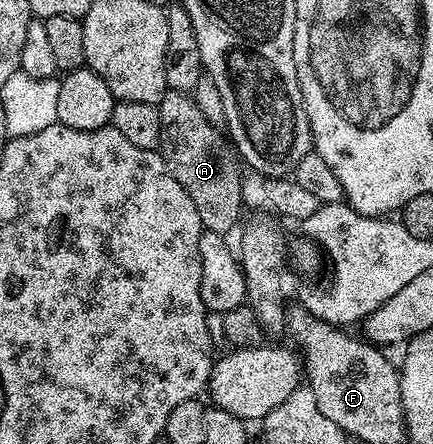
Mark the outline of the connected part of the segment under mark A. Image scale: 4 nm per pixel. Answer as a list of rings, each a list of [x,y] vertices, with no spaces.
[[[167,90],[157,108],[160,113],[162,160],[168,165],[172,177],[176,177],[180,185],[184,185],[188,197],[192,197],[200,213],[203,228],[221,235],[230,233],[234,226],[235,228],[239,226],[243,218],[242,211],[244,212],[242,201],[244,167],[233,142],[216,124],[208,121],[204,113],[200,113],[200,109],[189,94]]]

